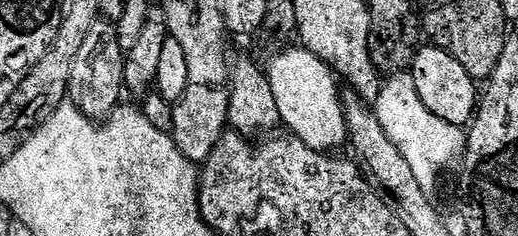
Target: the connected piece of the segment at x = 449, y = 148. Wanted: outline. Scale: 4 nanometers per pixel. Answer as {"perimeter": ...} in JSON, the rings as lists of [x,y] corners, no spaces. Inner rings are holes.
{"perimeter":[[[412,74],[391,75],[384,80],[381,92],[375,104],[375,114],[379,125],[386,136],[398,147],[399,153],[407,159],[419,185],[428,193],[437,187],[437,178],[441,170],[465,150],[466,132],[462,128],[443,121],[443,117],[435,117],[423,101],[419,101],[419,93],[415,89]]]}

